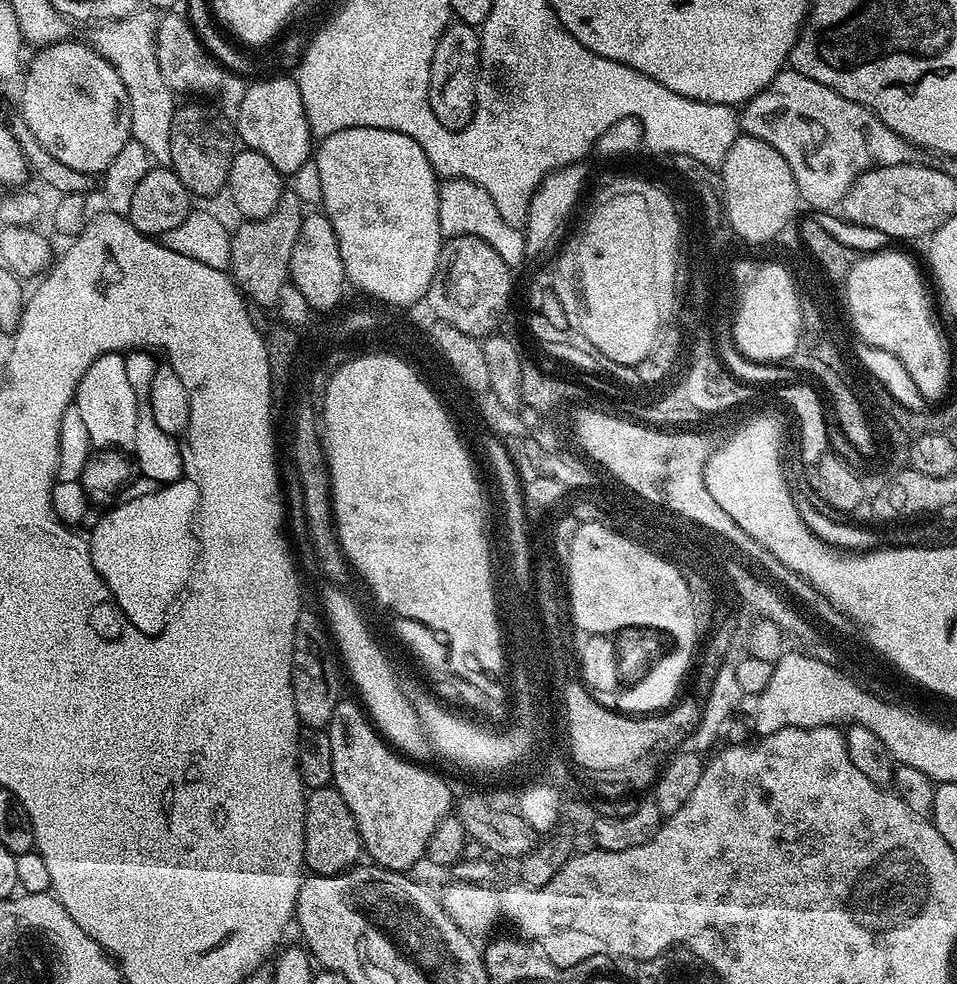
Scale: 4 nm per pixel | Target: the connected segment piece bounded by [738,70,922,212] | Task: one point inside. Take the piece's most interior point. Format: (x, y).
(828, 141)

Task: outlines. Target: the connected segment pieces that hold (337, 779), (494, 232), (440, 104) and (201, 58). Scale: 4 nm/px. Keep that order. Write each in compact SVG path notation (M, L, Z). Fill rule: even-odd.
M341 699L336 703L332 721L326 729L334 761L332 784L338 794L342 794L342 802L350 806L350 814L354 814L363 851L372 859L369 861L392 872L407 873L412 870L408 868L425 859L424 851L430 842L430 834L434 834L438 822L453 811L452 792L442 777L431 772L431 767L421 766L393 750L369 720L364 708L355 699L352 700Z
M462 176L441 179L439 185L438 226L441 237L477 236L482 238L482 242L494 246L494 250L501 255L502 262L506 262L509 268L519 269L519 264L525 262L527 257L523 231L510 226L510 222L502 218L494 198L486 194L484 187L472 180L465 180Z
M449 23L430 62L430 110L446 130L460 132L476 113L476 82L482 71L482 36L471 24Z
M174 10L167 11L161 15L161 18L157 23L156 61L158 62L159 69L162 73L163 81L166 82L168 88L171 89L173 93L180 94L180 92L198 92L204 94L202 96L206 98L215 96L215 94L220 91L220 88L224 88L224 86L230 84L230 94L236 96L236 102L232 102L232 104L236 104L237 106L226 106L226 108L228 108L227 117L234 120L237 116L238 110L240 109L241 100L245 97L245 90L247 88L245 81L236 75L235 72L227 70L227 68L223 67L221 63L209 55L205 46L203 46L199 38L197 38L197 34L189 23L187 17L184 17L181 13L179 14L180 15L178 15L178 12Z

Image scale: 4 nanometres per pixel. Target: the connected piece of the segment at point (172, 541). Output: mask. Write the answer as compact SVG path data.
M181 478L155 490L157 492L144 492L133 500L124 500L117 508L110 509L93 526L92 536L88 540L94 566L106 582L117 606L124 611L129 622L147 636L163 632L174 605L181 599L189 583L198 559L198 544L194 539L194 525L200 510L198 486L191 478Z

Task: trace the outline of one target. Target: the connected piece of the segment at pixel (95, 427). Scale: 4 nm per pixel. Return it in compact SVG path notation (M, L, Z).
M104 352L91 363L79 380L74 405L80 411L91 445L98 450L126 450L133 447L138 422L136 388L126 372L126 358L118 352Z

